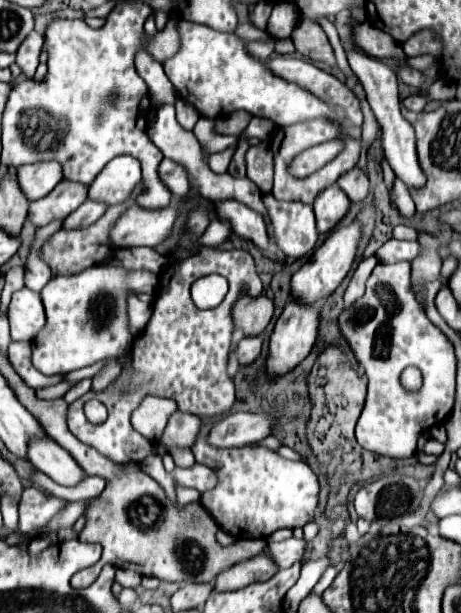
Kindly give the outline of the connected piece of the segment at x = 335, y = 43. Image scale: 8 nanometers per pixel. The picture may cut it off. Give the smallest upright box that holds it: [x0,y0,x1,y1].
[319,18,347,57]

